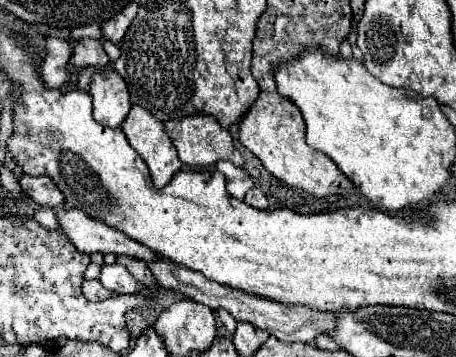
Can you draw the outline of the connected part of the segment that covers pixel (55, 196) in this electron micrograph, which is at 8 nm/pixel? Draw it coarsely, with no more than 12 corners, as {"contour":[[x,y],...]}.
{"contour":[[20,177],[38,205],[58,209],[62,193],[50,177]]}

